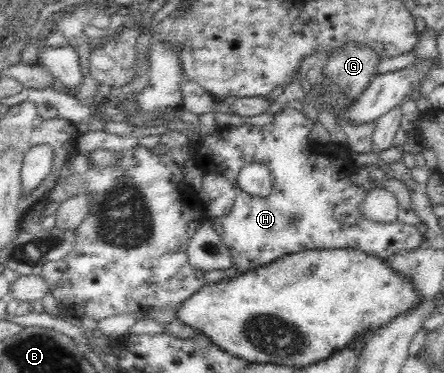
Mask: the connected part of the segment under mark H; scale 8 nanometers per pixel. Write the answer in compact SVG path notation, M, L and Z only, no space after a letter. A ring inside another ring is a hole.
M293 105L276 113L272 125L226 126L210 135L204 135L195 145L195 163L206 172L223 175L235 187L232 209L226 215L214 218L213 226L220 239L228 246L238 273L269 264L286 254L309 249L354 249L377 258L389 259L404 249L414 249L425 243L422 232L415 225L402 221L370 220L358 212L358 205L362 203L367 192L360 184L354 185L350 182L350 175L357 169L357 166L352 164L351 151L334 142L322 144L311 141L309 135L312 126L309 115L304 114L298 105ZM249 163L263 163L268 167L272 176L273 192L267 198L253 198L239 188L239 170Z

